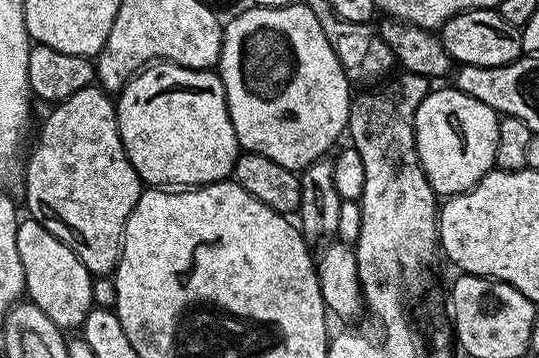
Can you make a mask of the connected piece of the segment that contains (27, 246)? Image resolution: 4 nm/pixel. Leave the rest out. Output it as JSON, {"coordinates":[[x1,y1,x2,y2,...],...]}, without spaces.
{"coordinates":[[30,219,20,220,17,227,17,251,21,255,21,267,25,271,25,283,27,284,25,293,30,304,41,307,41,311,45,311,49,319,53,319,58,329,78,330,93,308,93,287,91,286,93,274,87,270,85,263,81,263,81,259,77,259,77,255,73,255,73,251,68,245,61,243,61,239,49,235,49,231,41,227,41,223]]}

